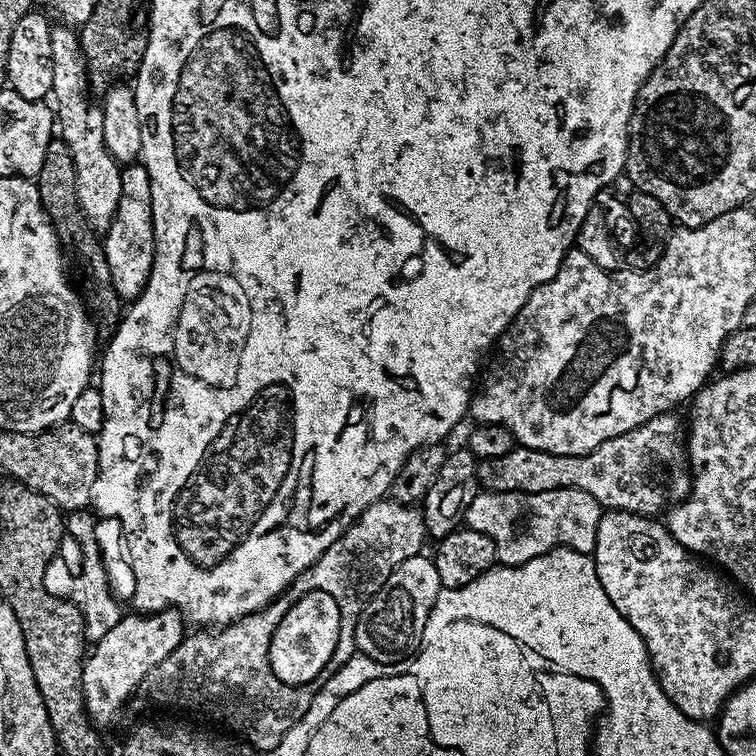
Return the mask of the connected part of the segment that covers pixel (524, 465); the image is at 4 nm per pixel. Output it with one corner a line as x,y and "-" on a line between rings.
676,414
650,418
634,430
602,442
602,446
598,446
586,456
563,456
517,446
510,450
510,454
502,454
502,458
479,461
478,471
481,489
489,492
545,492
559,488
577,488
586,490
590,498
600,503
601,509
613,512
647,510
656,514
659,508
667,509
673,502
686,500
692,494
693,475
686,459
686,436
682,431
682,420
680,424

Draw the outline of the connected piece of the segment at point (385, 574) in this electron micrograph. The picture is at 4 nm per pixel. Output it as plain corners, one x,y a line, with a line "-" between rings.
385,498
375,500
362,514
338,537
318,559
289,588
271,600
267,606
259,612
252,612
241,620
235,620
232,624
225,624
215,630
196,630
193,634
185,635
180,645
174,649
150,674
144,677
143,691
148,691
148,696
156,704
165,704
168,708
185,708
188,712
201,712
209,716
216,724
229,728
229,733
239,734
243,743
248,744
257,753
266,754
282,742
286,730
306,714
310,706
310,698
314,698
317,685
315,683
304,685
284,685
274,676
274,672
268,665
268,651
271,639
274,638
275,628
282,622
283,616
290,610
292,604
298,602
304,594
311,591
325,591
334,598
341,611
341,632
338,634
338,642
334,647
334,654
329,660
328,668
334,669
350,662
350,658
357,653
356,650
356,623
366,606
366,602
378,589
390,578
392,571
406,558
414,558
421,555
420,543
426,540
426,533
422,527
422,512
419,507
411,504
399,504
397,500

